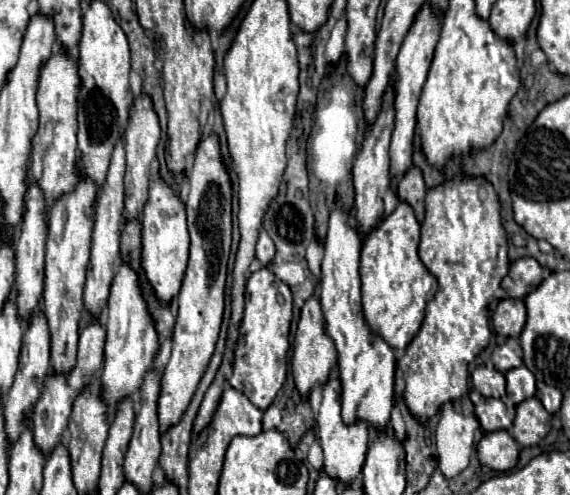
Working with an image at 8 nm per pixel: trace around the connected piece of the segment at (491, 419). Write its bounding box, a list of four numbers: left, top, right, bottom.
[475,398,511,432]

